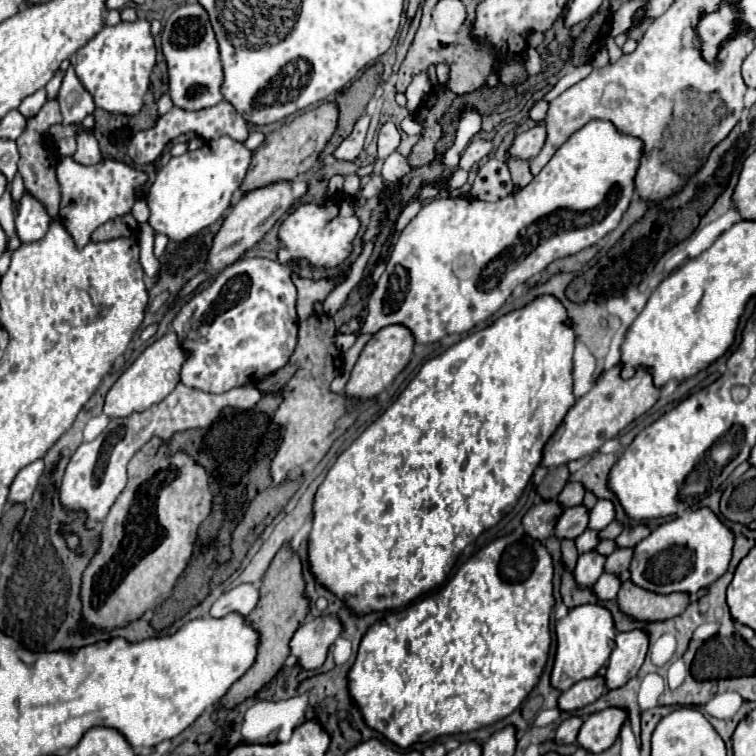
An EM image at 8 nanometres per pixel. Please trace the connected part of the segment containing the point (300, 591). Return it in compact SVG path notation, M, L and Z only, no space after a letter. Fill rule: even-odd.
M284 544L278 550L278 554L274 556L270 568L266 570L262 586L260 586L260 602L254 608L254 612L250 612L250 616L248 616L248 620L254 624L254 628L258 628L260 640L262 640L262 644L258 648L258 658L256 658L254 666L238 682L234 682L232 688L228 690L228 694L222 698L222 704L226 708L234 708L240 702L244 702L246 698L254 696L284 666L284 662L290 654L290 640L292 640L294 632L304 624L304 618L310 612L310 600L306 598L304 588L306 588L306 582L302 576L300 556L288 544Z

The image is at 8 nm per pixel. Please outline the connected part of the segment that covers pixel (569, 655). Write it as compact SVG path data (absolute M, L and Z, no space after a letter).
M584 604L570 610L556 624L556 656L550 674L552 688L564 692L580 680L594 678L610 658L610 652L614 650L614 638L616 638L614 622L606 608L598 604Z

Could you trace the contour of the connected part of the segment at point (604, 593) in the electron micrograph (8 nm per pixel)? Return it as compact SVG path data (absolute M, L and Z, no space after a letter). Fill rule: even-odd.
M602 574L596 584L592 586L592 594L602 600L602 602L608 602L608 600L614 600L616 594L618 594L618 588L620 588L620 580L614 576L614 574Z

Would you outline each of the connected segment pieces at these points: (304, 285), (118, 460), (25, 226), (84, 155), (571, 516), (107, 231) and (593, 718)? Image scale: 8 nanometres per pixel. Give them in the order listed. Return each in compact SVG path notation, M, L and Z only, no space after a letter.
M294 274L294 284L298 288L298 318L306 320L314 314L314 304L324 302L326 296L334 290L336 282L332 280L304 280Z
M178 384L162 404L154 404L154 408L148 408L146 412L122 418L122 420L110 420L106 430L92 442L82 444L74 456L70 458L62 484L60 484L60 504L66 510L86 514L84 526L88 530L96 528L100 520L106 518L110 506L116 502L120 492L126 486L126 466L130 458L154 436L162 440L170 440L176 432L184 432L190 428L208 428L222 408L234 406L242 410L250 410L260 400L260 392L254 386L242 386L232 388L222 394L208 394L196 388L188 388L184 384Z
M24 190L14 224L20 242L36 242L48 232L48 226L52 224L52 216L48 216L44 204L38 198L34 198L28 190Z
M82 132L78 138L78 150L74 152L74 160L82 166L92 166L92 164L98 164L102 160L102 154L100 154L100 146L96 142L96 138L90 134L90 132Z
M576 506L576 508L566 508L560 518L556 520L554 526L554 536L564 540L564 538L576 538L586 530L588 524L588 512L584 506Z
M126 214L126 216L118 216L114 220L108 220L106 224L98 226L94 232L92 232L92 242L98 242L98 240L110 240L114 236L134 236L136 234L136 228L138 228L138 222L134 220L132 214Z
M606 708L602 712L590 714L584 720L576 742L592 754L604 752L618 738L624 720L626 720L626 712L622 712L620 708Z

